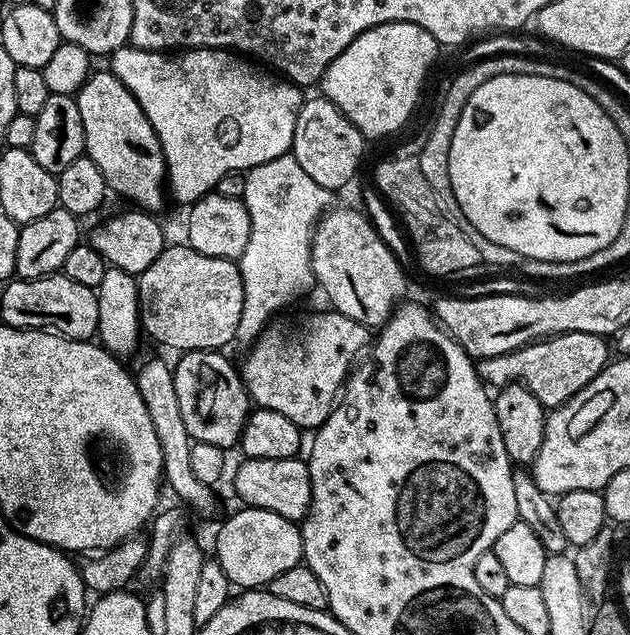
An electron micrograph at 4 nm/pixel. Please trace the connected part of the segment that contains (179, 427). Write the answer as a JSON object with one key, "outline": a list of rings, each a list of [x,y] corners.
{"outline":[[[144,359],[137,367],[134,367],[134,378],[138,385],[138,393],[142,393],[142,401],[146,401],[146,409],[150,412],[150,421],[154,421],[154,429],[158,432],[158,443],[162,445],[162,459],[164,465],[163,482],[185,503],[188,507],[193,507],[200,515],[212,515],[216,511],[216,495],[211,486],[198,477],[194,477],[194,472],[190,470],[190,449],[194,442],[186,433],[186,424],[182,421],[182,412],[178,406],[178,392],[174,390],[173,368],[164,359]]]}

